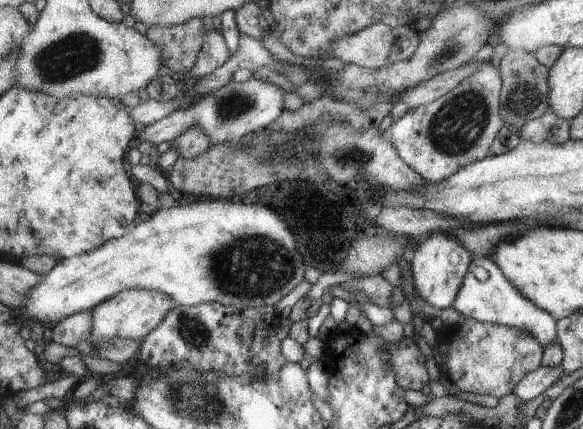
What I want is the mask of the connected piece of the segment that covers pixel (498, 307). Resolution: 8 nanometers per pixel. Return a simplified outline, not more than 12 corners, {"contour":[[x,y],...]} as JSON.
{"contour":[[475,256],[450,305],[464,318],[528,331],[544,348],[556,320]]}

